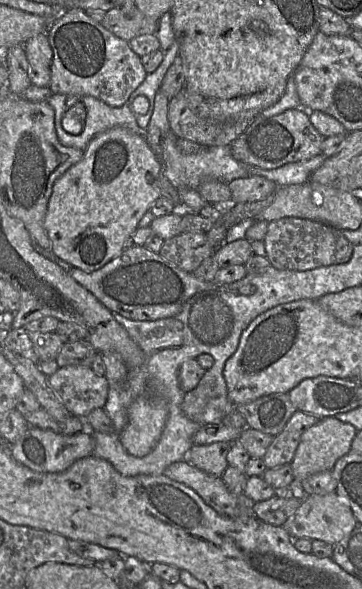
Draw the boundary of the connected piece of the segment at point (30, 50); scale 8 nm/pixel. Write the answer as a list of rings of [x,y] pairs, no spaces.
[[[46,33],[35,35],[23,44],[29,64],[28,76],[33,85],[49,87],[52,50]]]

